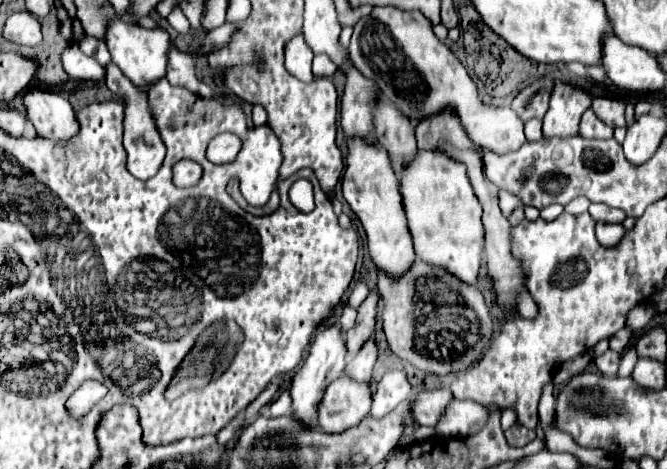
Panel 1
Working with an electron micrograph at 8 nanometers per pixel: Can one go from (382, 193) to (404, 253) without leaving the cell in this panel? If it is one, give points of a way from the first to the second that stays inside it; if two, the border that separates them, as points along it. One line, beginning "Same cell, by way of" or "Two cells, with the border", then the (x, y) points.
Same cell, by way of (403, 247)

